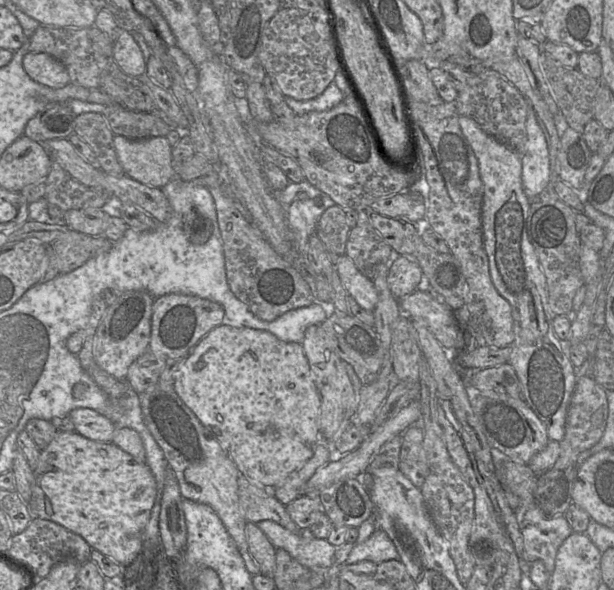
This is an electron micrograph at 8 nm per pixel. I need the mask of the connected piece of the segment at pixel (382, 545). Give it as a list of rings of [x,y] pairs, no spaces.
[[[377,528],[365,542],[354,544],[344,564],[351,565],[363,560],[379,564],[388,560],[399,560],[399,554],[388,535]]]

